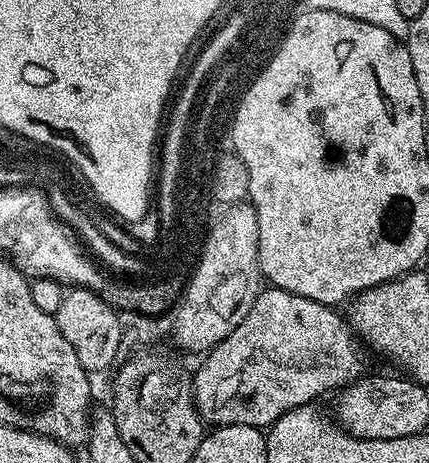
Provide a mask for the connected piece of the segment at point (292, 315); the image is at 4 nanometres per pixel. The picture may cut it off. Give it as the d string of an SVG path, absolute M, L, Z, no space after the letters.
M261 288L258 299L254 299L254 307L250 307L249 313L246 314L246 319L242 319L242 323L238 323L238 327L234 327L234 331L230 331L230 335L226 335L226 339L222 339L222 343L218 343L214 348L209 349L206 356L201 360L205 361L197 369L194 369L192 394L196 400L196 409L200 412L200 418L212 427L218 425L249 425L255 429L267 430L282 415L286 415L303 405L313 404L317 400L315 397L320 397L323 393L335 394L345 385L352 385L355 381L360 380L361 377L365 376L367 369L364 368L368 365L369 354L360 338L353 333L347 320L341 314L339 317L336 313L339 312L333 306L323 305L314 299L306 299L302 295L294 295L290 291L282 291L281 289Z

